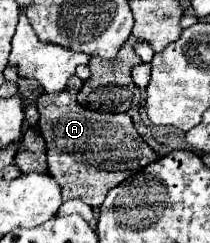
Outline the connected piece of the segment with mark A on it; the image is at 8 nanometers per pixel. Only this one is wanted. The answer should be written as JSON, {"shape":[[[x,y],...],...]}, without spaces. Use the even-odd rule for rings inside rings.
{"shape":[[[76,75],[68,81],[66,89],[60,93],[42,93],[38,97],[38,111],[40,111],[40,131],[42,137],[48,145],[48,159],[50,159],[50,175],[56,179],[56,183],[60,185],[62,201],[68,199],[82,199],[92,207],[100,207],[104,197],[108,195],[108,191],[116,185],[120,185],[122,181],[126,181],[130,177],[130,173],[142,171],[146,165],[154,163],[160,159],[158,153],[154,153],[148,143],[138,135],[138,131],[132,125],[132,119],[128,113],[96,113],[96,111],[88,111],[84,109],[78,101],[76,95],[82,89],[82,79],[78,79]]]}

